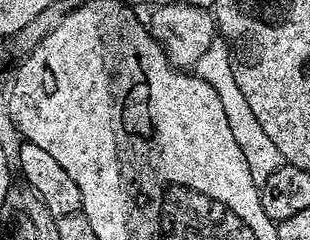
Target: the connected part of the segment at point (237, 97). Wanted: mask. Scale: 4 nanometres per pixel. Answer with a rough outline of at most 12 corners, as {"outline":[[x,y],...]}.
{"outline":[[214,40],[195,73],[223,100],[231,136],[255,185],[283,165],[259,128],[235,72],[229,46]]}

